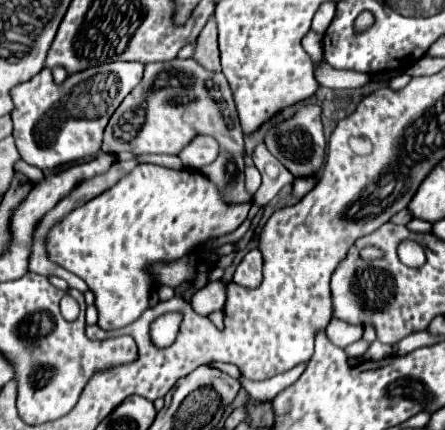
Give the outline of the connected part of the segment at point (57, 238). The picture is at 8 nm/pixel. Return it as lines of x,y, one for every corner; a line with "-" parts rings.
139,163
129,175
115,183
105,193
97,195
89,203
67,213
47,237
49,259
79,275
95,293
95,305
99,311
99,325
103,329
119,329
135,321
147,307
155,289
153,263
171,263
187,257
207,241
233,233
249,213
251,203
229,205
221,191
203,173
193,169
167,169
153,163

